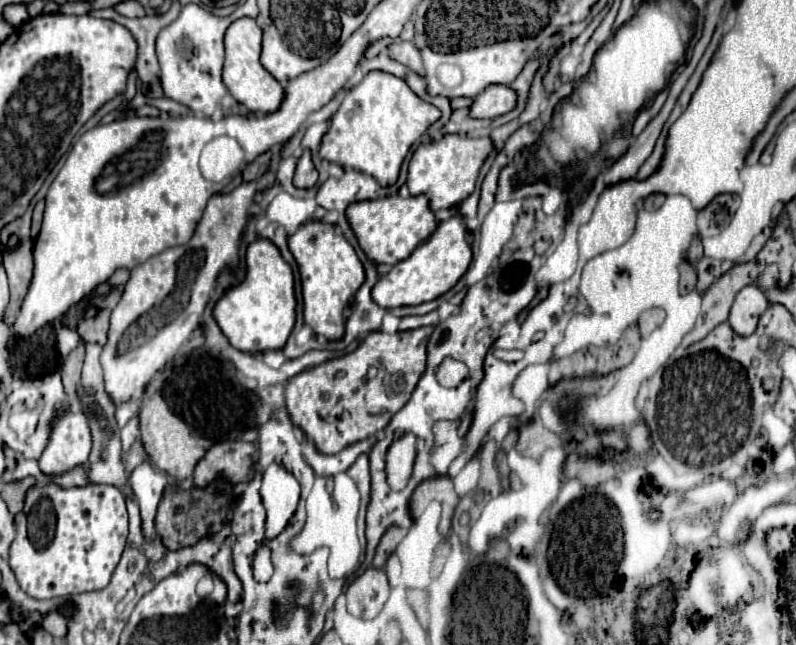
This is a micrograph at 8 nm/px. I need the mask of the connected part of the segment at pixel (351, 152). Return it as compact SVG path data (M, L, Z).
M369 72L355 88L347 90L339 110L331 116L329 130L319 146L319 156L343 168L361 170L387 188L397 180L409 148L435 120L439 120L439 116L441 112L413 94L403 78L385 72Z

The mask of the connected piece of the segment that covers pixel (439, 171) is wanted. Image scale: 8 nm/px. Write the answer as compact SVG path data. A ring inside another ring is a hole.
M445 134L439 142L423 142L413 152L405 184L411 194L425 194L429 198L431 210L453 208L473 192L481 164L491 150L493 142L489 136L469 138L459 134Z

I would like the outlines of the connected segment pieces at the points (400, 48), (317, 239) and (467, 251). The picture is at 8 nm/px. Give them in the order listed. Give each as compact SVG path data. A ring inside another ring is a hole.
M395 42L389 46L389 56L397 62L401 62L403 66L407 66L409 70L423 74L423 62L421 62L421 54L419 50L413 46L413 42Z
M307 222L289 236L289 250L295 256L301 274L305 324L309 324L315 334L325 338L341 338L343 310L347 308L349 298L357 292L361 282L365 282L365 270L353 246L335 232L335 226L323 222Z
M461 216L439 222L433 234L425 242L421 242L409 258L397 262L387 274L377 280L371 290L371 298L387 310L395 306L415 306L439 298L459 282L459 278L467 272L471 264L471 246L467 244L465 236L467 228L463 226Z

